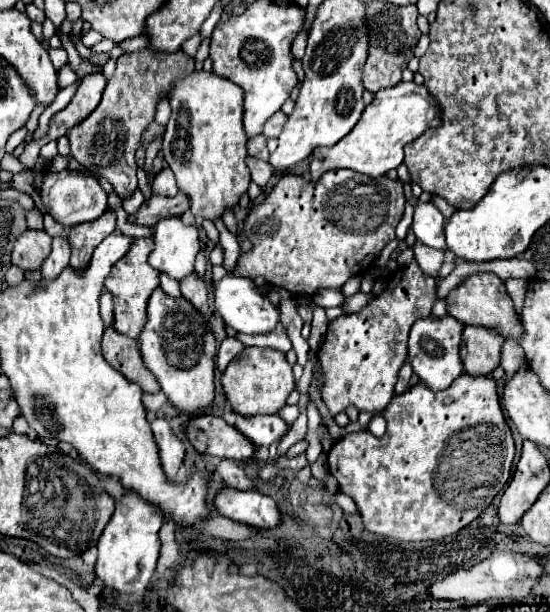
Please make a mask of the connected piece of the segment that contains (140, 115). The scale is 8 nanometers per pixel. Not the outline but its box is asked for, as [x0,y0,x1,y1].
[69,49,195,197]

